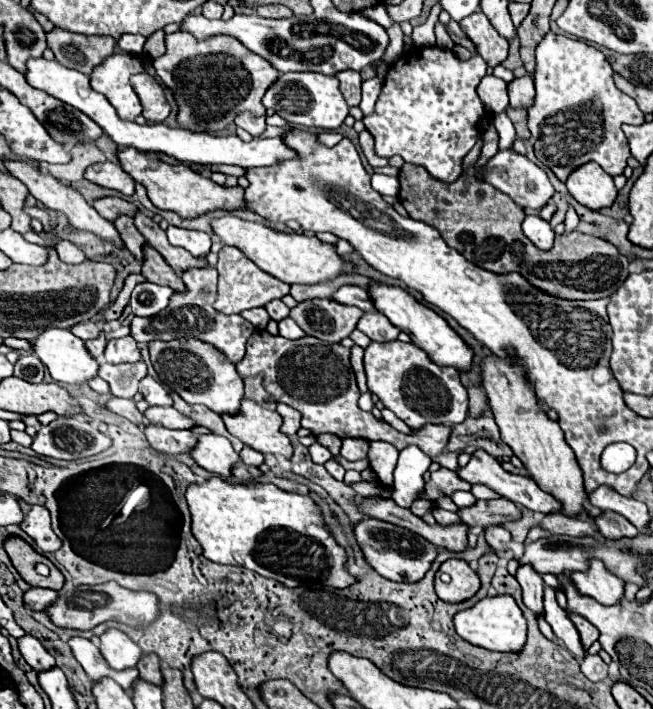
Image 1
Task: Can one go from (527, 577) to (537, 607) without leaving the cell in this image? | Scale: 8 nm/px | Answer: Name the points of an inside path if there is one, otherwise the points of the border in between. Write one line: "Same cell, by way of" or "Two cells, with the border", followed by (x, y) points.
Same cell, by way of (533, 604)

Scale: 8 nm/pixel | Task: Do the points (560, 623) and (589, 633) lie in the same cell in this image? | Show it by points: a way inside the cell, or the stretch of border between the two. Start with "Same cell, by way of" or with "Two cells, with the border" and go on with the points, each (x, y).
Two cells, with the border (569, 613), (569, 618), (575, 625), (576, 631), (579, 631), (580, 643), (583, 643), (583, 646), (587, 649)

